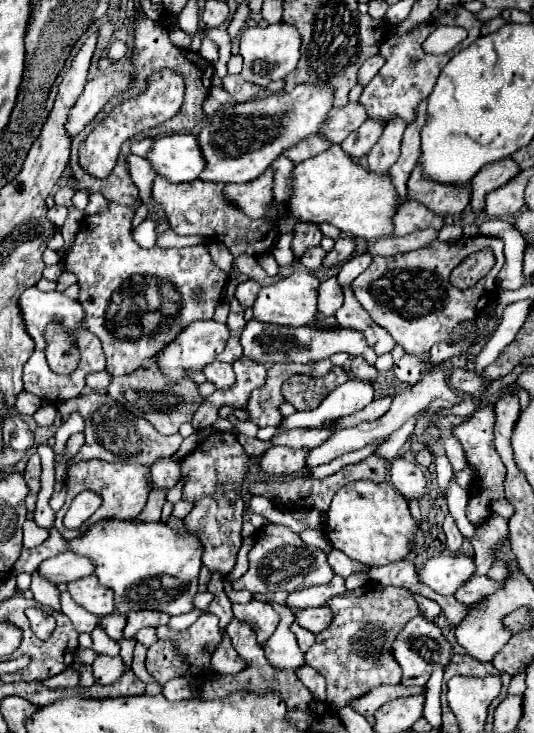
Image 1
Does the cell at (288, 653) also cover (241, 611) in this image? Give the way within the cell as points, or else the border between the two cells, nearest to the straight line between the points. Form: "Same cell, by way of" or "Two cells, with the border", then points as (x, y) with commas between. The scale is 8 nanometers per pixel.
Two cells, with the border (263, 645), (278, 629), (278, 624), (281, 620), (280, 614), (269, 603)

